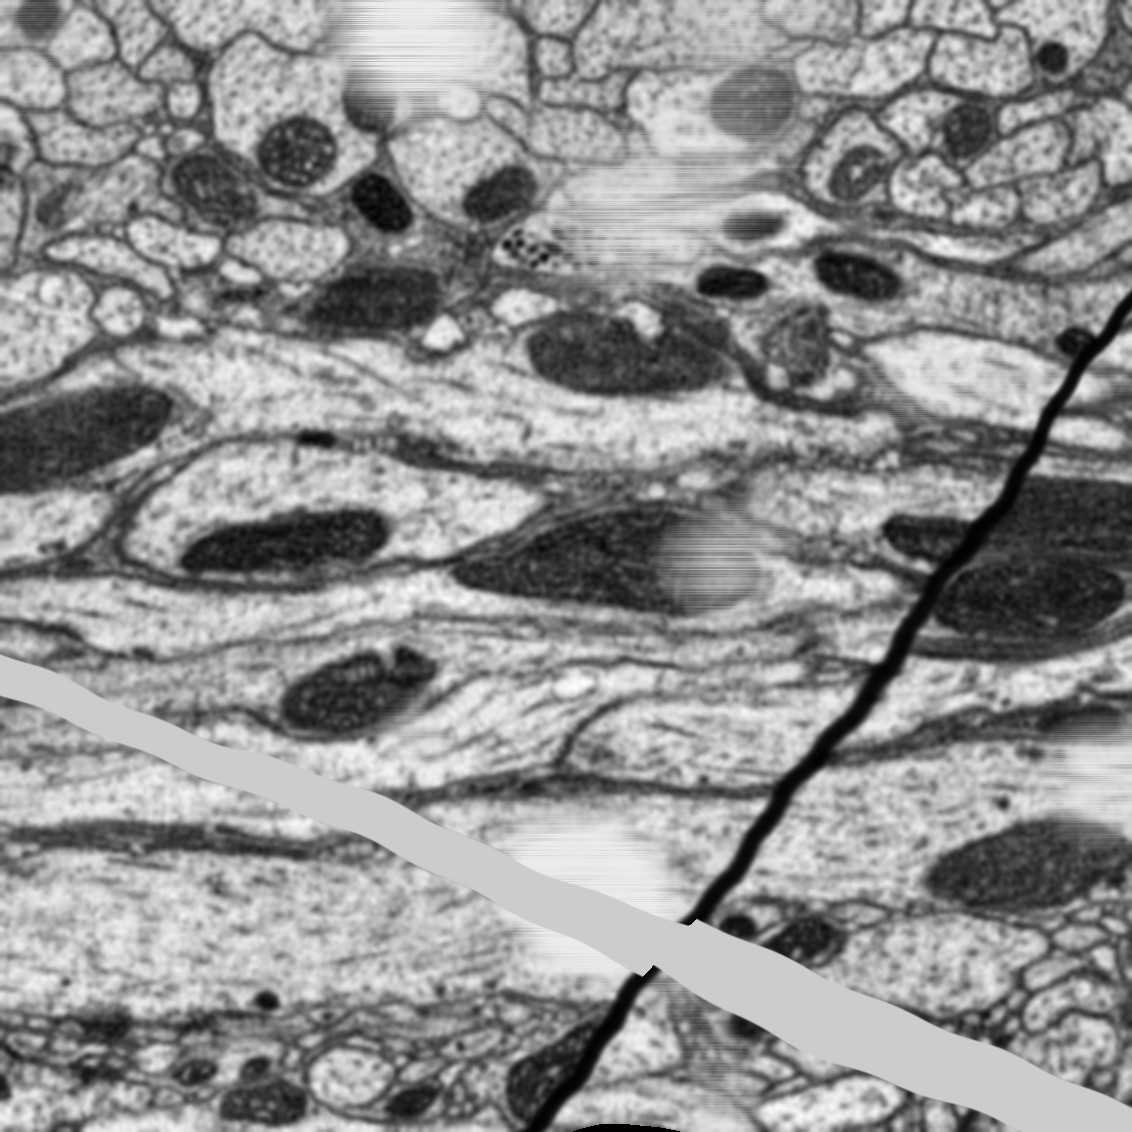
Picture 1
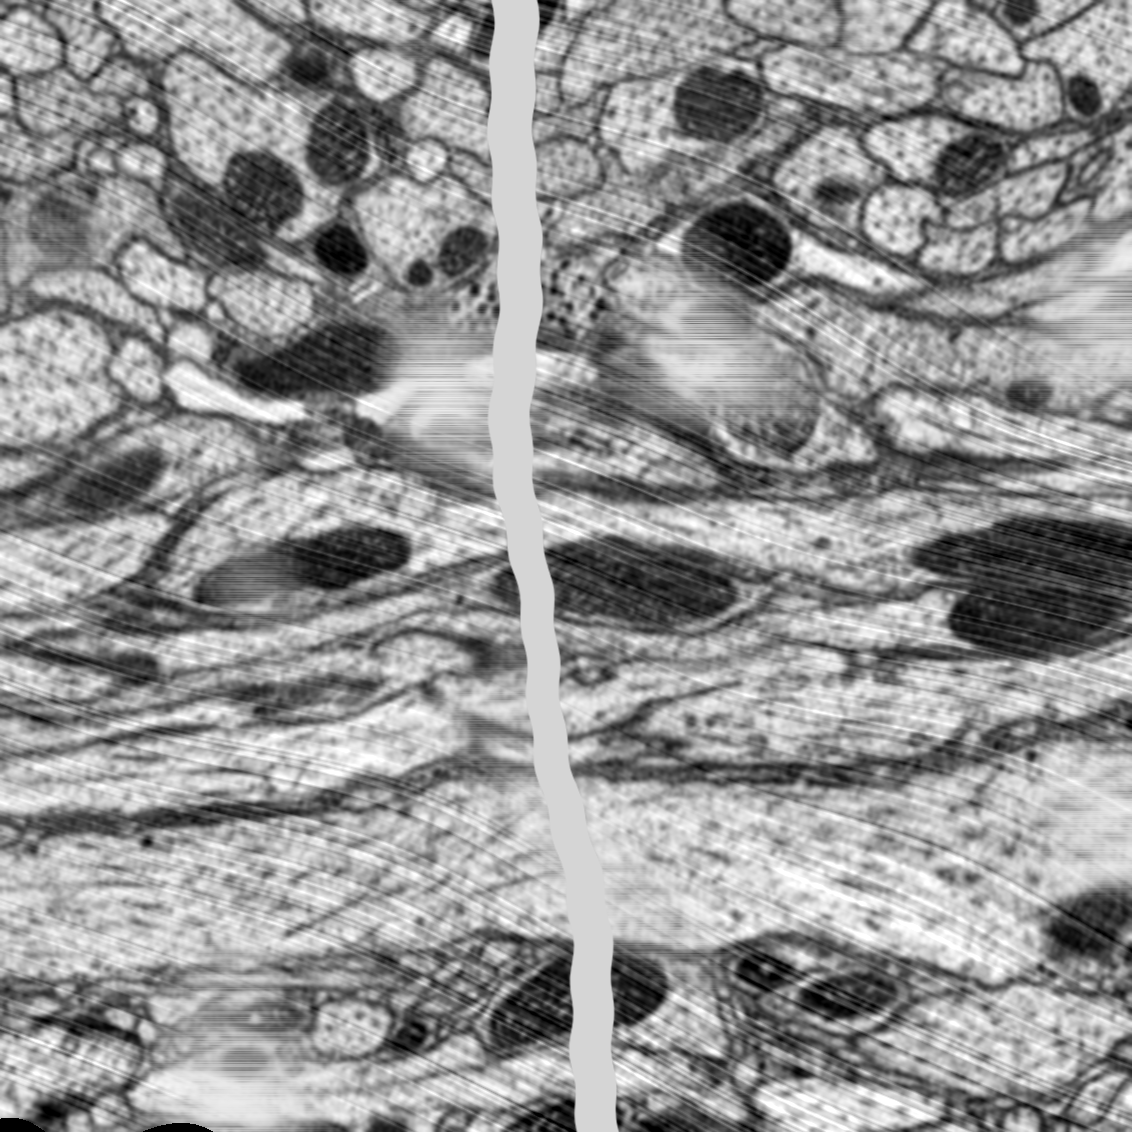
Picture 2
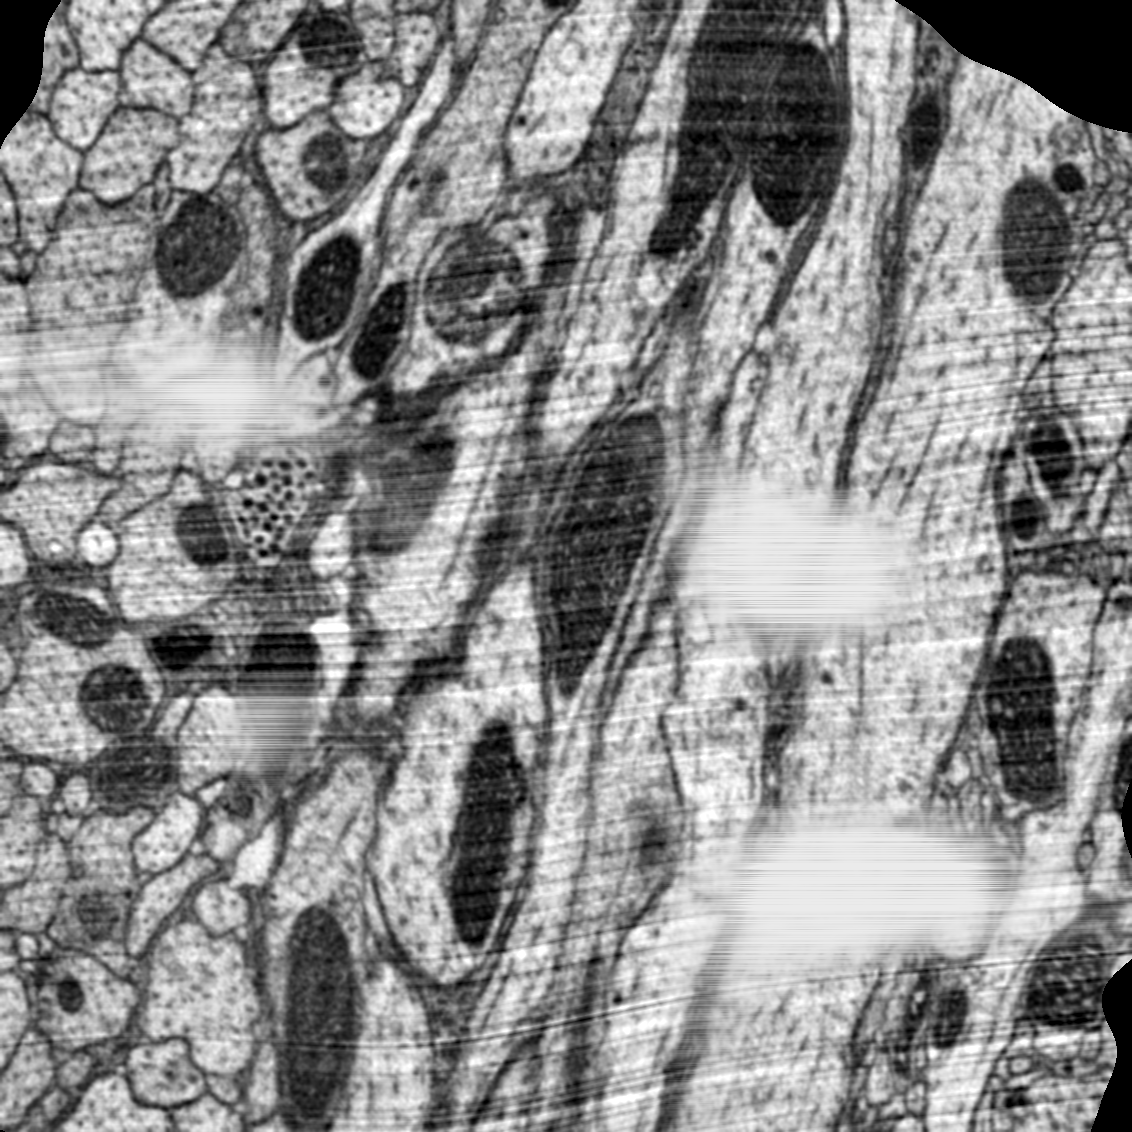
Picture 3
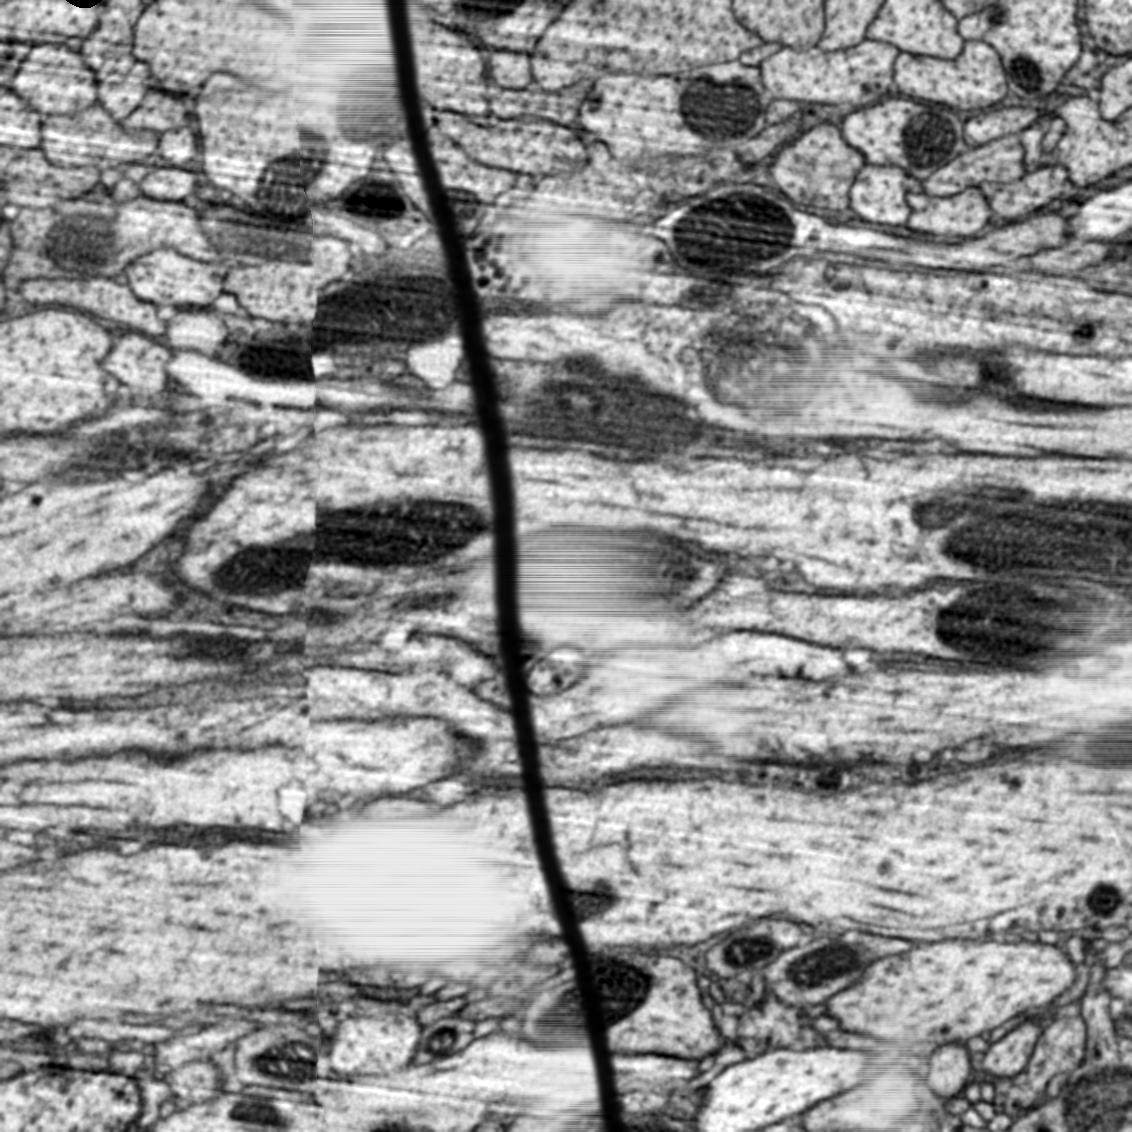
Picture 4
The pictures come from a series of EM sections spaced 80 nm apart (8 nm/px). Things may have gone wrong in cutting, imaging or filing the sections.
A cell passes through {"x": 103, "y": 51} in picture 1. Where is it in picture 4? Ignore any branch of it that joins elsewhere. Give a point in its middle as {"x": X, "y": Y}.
{"x": 54, "y": 79}

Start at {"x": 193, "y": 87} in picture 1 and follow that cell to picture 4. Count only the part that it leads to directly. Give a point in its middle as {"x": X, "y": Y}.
{"x": 178, "y": 145}

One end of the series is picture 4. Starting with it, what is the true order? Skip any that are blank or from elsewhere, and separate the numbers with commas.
4, 2, 3, 1

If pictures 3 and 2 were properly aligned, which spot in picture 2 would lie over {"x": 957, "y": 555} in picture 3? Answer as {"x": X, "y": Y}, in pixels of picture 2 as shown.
{"x": 699, "y": 905}

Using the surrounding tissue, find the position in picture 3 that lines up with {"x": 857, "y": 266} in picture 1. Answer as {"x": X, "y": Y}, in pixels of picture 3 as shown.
{"x": 418, "y": 190}

